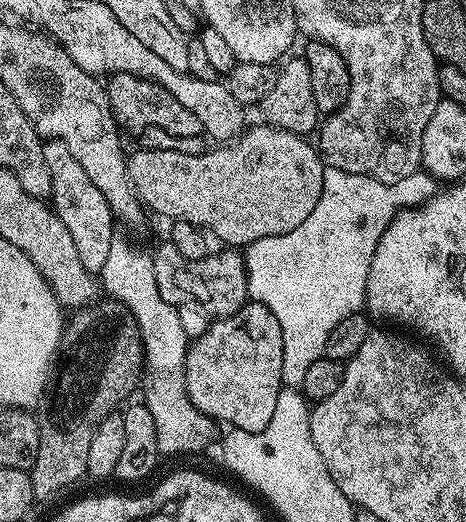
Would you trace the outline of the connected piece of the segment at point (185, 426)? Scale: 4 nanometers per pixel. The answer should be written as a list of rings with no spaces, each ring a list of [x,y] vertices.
[[[121,235],[114,236],[111,251],[107,251],[107,263],[103,263],[99,274],[100,284],[110,298],[121,302],[133,318],[137,320],[137,327],[141,331],[143,346],[143,403],[147,411],[151,411],[151,419],[155,419],[155,435],[157,436],[157,452],[165,453],[197,453],[209,445],[213,437],[215,422],[212,417],[204,417],[191,403],[185,390],[185,357],[189,353],[191,339],[183,331],[183,323],[179,323],[177,305],[167,303],[163,295],[159,295],[159,283],[155,283],[155,267],[153,258],[148,252],[136,249],[127,238]]]

